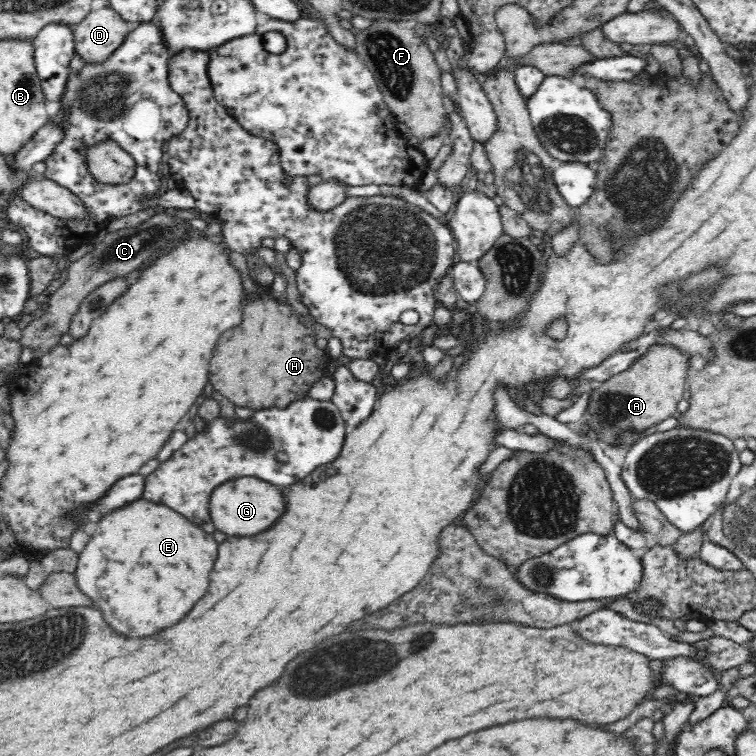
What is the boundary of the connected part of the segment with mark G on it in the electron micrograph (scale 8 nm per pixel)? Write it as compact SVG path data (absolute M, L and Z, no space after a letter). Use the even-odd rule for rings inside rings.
M255 477L230 480L215 488L209 498L209 515L214 526L228 536L252 536L270 528L284 512L282 490Z

